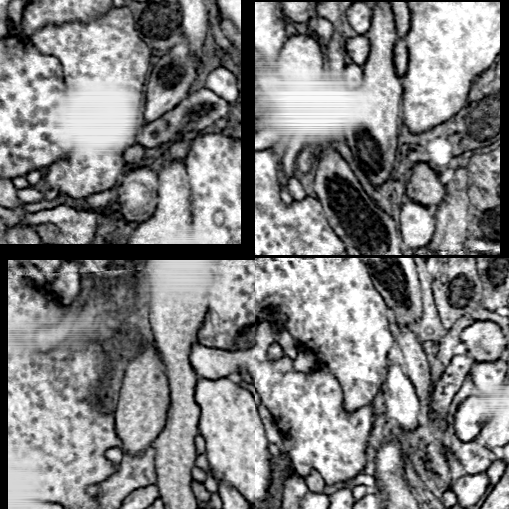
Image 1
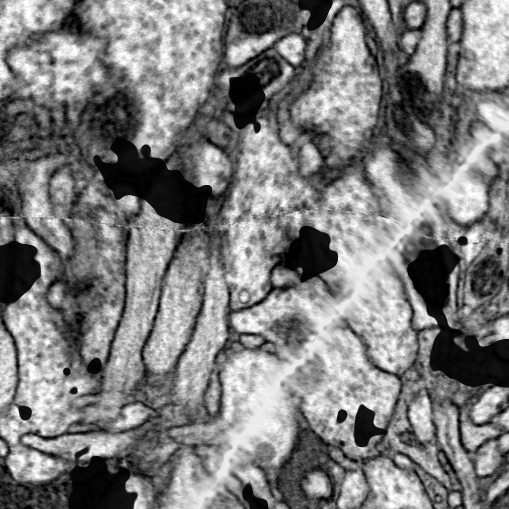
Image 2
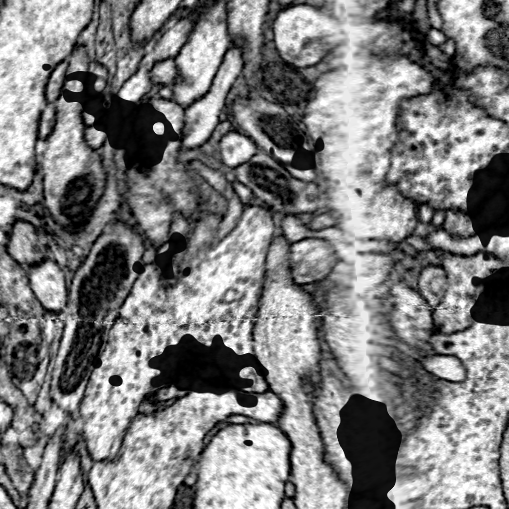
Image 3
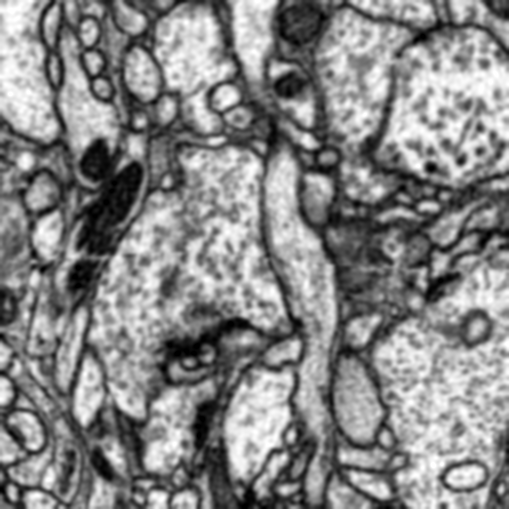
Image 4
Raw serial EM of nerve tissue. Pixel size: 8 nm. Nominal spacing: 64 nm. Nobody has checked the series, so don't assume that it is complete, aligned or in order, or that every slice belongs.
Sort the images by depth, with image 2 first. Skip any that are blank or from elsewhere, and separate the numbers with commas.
2, 3, 1, 4

